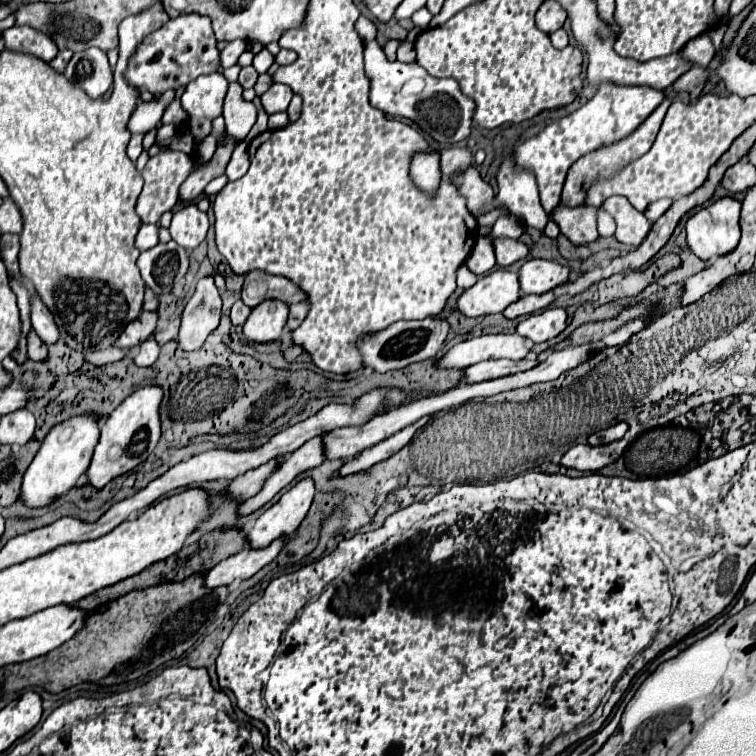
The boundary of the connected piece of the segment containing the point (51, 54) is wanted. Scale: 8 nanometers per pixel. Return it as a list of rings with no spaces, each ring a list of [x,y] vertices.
[[[16,25],[12,29],[6,29],[4,43],[6,43],[6,49],[10,49],[10,51],[36,55],[42,61],[52,61],[58,55],[56,43],[48,35],[36,31],[28,25],[22,25],[22,27]]]

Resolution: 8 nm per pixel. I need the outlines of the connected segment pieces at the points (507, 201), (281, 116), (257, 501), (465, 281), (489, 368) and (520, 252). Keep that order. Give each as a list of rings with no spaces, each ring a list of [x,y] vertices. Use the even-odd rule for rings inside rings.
[[[512,155],[504,159],[498,171],[498,192],[492,203],[482,208],[480,216],[496,207],[506,207],[510,213],[524,219],[528,227],[543,230],[548,221],[548,215],[538,199],[538,185],[534,175],[518,173],[514,169]]]
[[[286,111],[274,113],[269,116],[268,119],[268,129],[269,130],[276,130],[287,126],[289,123],[288,121],[288,114]]]
[[[314,437],[308,443],[304,443],[298,451],[294,451],[290,455],[290,459],[272,477],[266,479],[264,487],[254,497],[250,497],[246,503],[242,503],[236,513],[240,517],[244,517],[244,515],[250,515],[250,513],[258,511],[262,505],[272,501],[276,493],[280,493],[284,487],[288,487],[300,473],[318,467],[322,461],[324,461],[324,457],[322,457],[322,437]]]
[[[462,265],[462,267],[458,269],[458,287],[460,287],[462,291],[470,289],[470,287],[472,287],[476,281],[478,281],[478,277],[470,275],[470,273],[466,271],[466,265]]]
[[[496,359],[496,361],[482,361],[476,365],[470,365],[468,369],[464,369],[464,381],[462,383],[480,383],[480,381],[488,381],[488,379],[498,379],[498,377],[506,377],[506,375],[514,375],[518,371],[526,371],[532,369],[540,363],[540,359],[520,359],[520,361],[512,361],[512,359]]]
[[[496,239],[496,241],[492,241],[492,247],[494,247],[496,263],[500,267],[512,265],[518,259],[524,259],[528,255],[528,247],[520,241],[514,241],[514,239]]]

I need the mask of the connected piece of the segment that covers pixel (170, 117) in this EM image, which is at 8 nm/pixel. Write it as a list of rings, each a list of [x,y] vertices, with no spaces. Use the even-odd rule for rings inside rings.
[[[174,99],[170,105],[166,105],[162,123],[174,123],[174,125],[180,125],[182,119],[186,119],[186,113],[180,109],[180,99]]]

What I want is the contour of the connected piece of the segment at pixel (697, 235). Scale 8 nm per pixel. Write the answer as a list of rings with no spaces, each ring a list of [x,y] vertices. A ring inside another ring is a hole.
[[[730,197],[700,209],[686,223],[688,249],[702,261],[734,251],[740,241],[738,215],[740,203]]]

